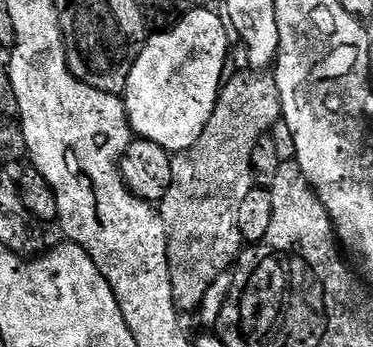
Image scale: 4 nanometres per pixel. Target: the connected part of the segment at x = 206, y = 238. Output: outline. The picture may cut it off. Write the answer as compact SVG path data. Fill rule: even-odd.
M244 71L230 76L217 97L217 106L203 127L203 135L189 149L173 157L171 187L159 203L159 212L167 231L167 256L171 271L173 302L178 310L197 309L205 301L209 288L234 268L241 255L243 242L239 231L239 206L247 191L255 188L253 152L260 137L272 130L276 121L282 120L281 96L276 76L265 71Z

